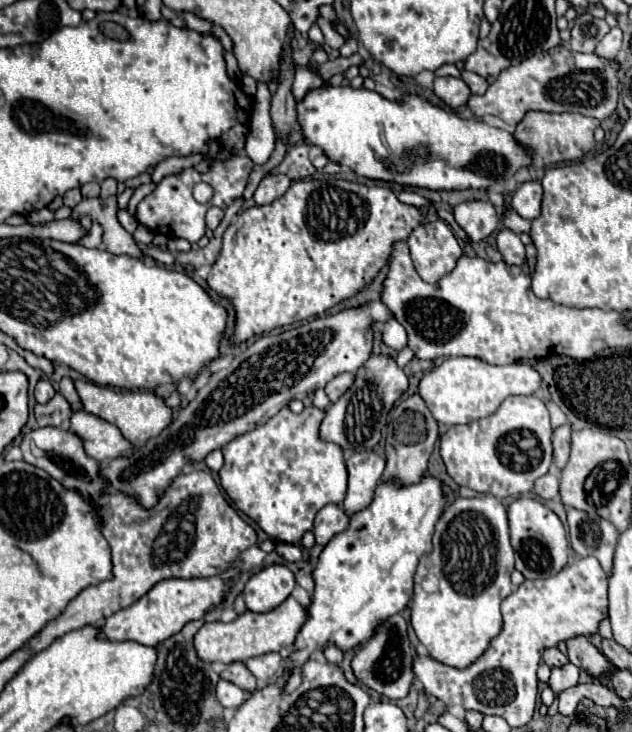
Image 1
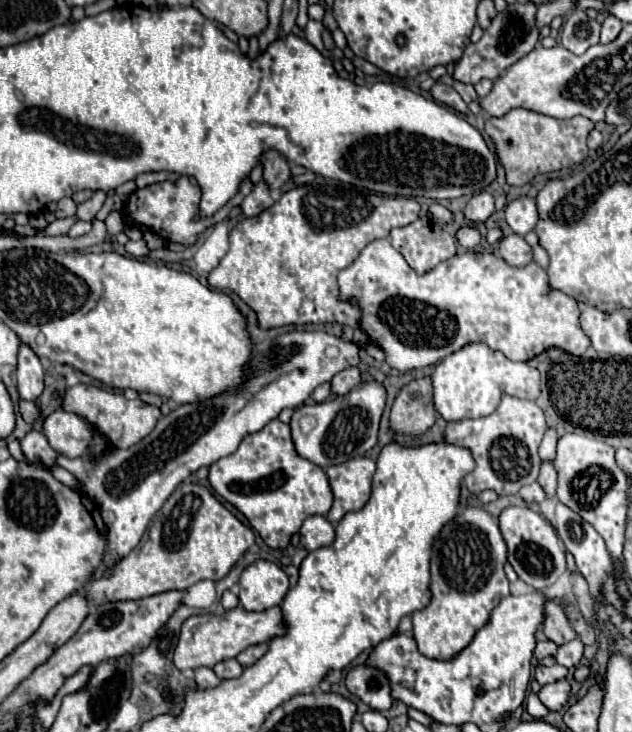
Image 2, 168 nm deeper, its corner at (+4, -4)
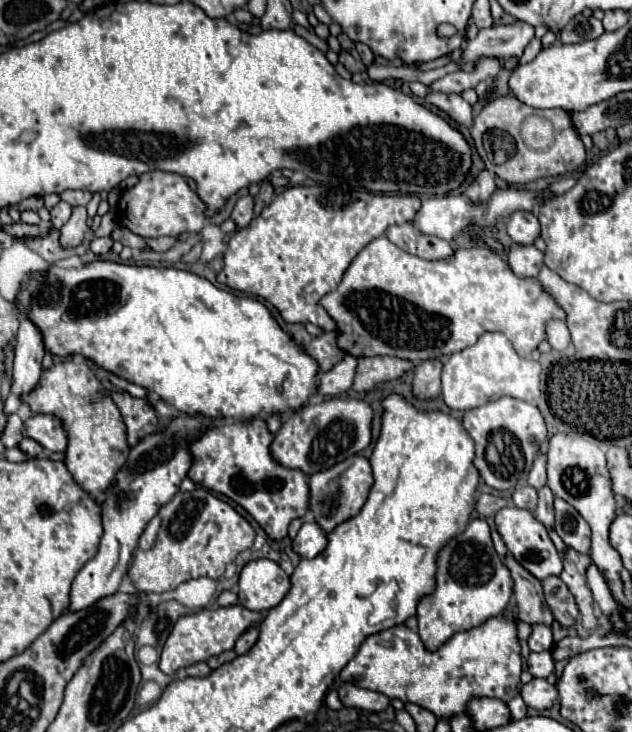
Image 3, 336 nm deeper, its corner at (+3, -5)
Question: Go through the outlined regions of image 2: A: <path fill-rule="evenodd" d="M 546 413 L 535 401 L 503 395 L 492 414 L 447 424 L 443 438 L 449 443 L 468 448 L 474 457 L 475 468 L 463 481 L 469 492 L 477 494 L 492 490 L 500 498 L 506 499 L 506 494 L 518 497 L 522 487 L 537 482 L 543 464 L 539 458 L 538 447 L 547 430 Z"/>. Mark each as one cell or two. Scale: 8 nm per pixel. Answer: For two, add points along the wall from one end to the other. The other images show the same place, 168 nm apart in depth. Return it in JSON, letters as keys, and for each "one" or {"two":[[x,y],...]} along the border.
{"A":"one"}

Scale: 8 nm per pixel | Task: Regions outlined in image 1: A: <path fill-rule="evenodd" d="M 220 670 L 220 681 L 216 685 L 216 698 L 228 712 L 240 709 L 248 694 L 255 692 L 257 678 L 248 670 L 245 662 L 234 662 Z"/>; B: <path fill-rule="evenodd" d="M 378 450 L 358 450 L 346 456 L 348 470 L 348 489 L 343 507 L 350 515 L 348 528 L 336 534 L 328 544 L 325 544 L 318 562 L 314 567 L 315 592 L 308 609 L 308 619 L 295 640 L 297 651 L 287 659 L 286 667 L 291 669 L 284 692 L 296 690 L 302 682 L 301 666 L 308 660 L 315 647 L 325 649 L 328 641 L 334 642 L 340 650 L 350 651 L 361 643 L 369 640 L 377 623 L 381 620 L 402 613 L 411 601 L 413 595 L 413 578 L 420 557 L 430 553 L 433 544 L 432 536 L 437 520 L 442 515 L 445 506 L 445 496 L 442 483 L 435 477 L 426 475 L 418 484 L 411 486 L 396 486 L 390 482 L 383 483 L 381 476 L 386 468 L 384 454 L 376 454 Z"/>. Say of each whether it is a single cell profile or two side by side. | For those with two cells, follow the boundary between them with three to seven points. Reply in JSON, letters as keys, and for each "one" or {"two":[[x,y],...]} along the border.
{"A":{"two":[[220,679],[235,683],[247,694]]},"B":{"two":[[381,482],[376,486],[371,501],[365,507],[350,515]]}}

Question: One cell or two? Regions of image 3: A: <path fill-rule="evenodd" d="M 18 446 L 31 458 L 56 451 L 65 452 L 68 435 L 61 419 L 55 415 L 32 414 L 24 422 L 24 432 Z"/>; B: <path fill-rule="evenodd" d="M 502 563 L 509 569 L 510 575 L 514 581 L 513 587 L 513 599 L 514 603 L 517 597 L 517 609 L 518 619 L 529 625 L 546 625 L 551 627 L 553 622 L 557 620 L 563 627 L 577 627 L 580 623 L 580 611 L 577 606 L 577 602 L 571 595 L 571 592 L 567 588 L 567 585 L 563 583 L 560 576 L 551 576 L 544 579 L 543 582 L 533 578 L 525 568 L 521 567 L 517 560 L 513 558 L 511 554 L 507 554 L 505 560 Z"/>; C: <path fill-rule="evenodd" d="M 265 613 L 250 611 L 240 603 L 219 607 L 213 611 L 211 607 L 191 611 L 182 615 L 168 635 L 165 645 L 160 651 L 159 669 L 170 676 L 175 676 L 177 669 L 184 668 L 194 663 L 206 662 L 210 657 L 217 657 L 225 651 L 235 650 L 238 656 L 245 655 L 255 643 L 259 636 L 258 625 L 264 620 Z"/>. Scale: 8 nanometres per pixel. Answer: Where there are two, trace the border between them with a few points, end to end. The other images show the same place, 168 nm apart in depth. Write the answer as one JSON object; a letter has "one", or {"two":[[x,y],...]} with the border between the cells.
{"A":{"two":[[23,435],[36,440],[45,452]]},"B":{"two":[[542,582],[545,602],[552,616],[556,619]]},"C":{"two":[[257,626],[251,626],[234,643],[234,649]]}}

